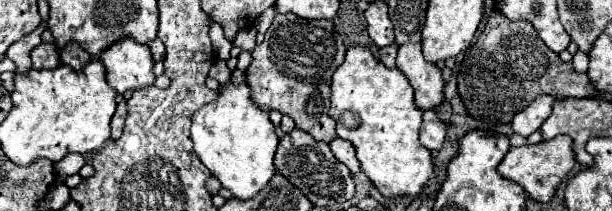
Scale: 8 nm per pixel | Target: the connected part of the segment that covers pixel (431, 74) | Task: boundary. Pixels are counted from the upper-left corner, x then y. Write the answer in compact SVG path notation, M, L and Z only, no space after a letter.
M405 44L399 48L397 68L407 76L415 92L415 104L419 110L433 110L443 102L443 78L441 70L427 62L421 52L421 44Z

